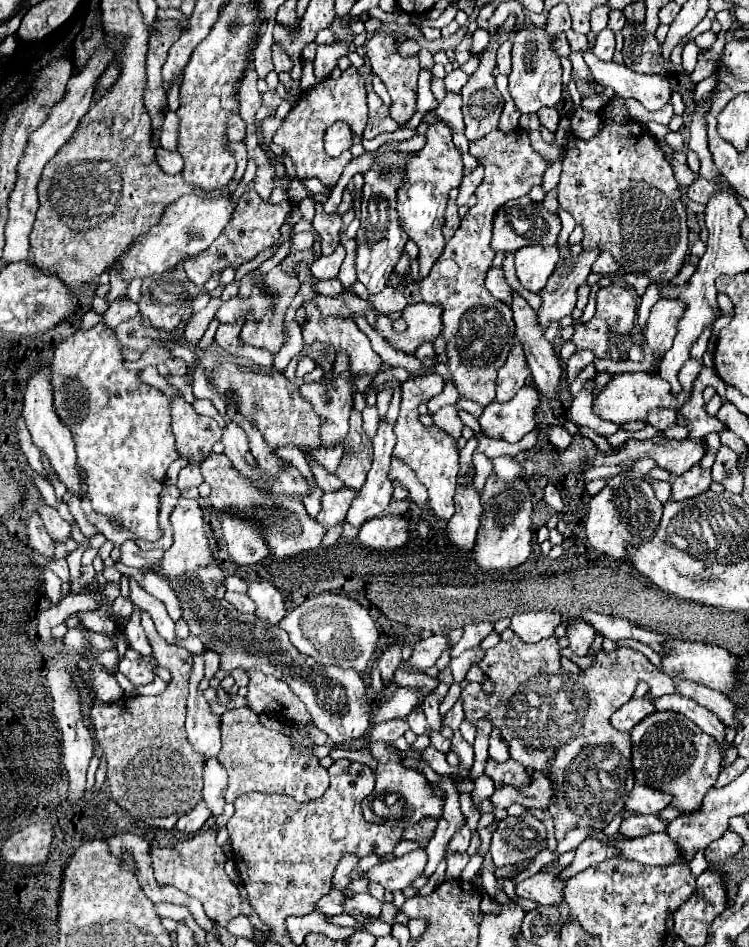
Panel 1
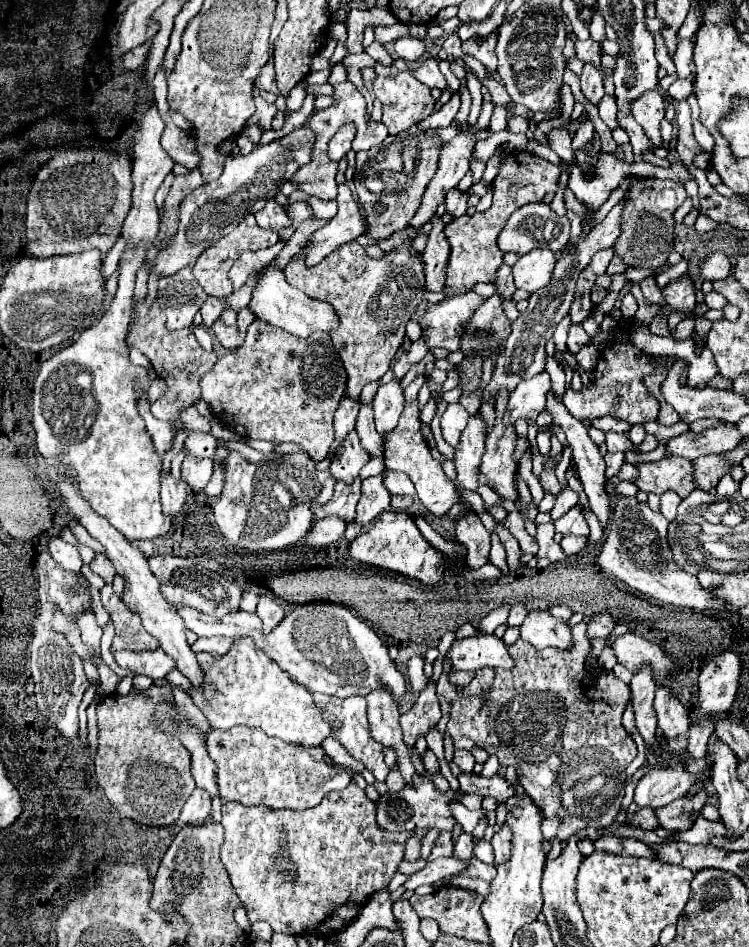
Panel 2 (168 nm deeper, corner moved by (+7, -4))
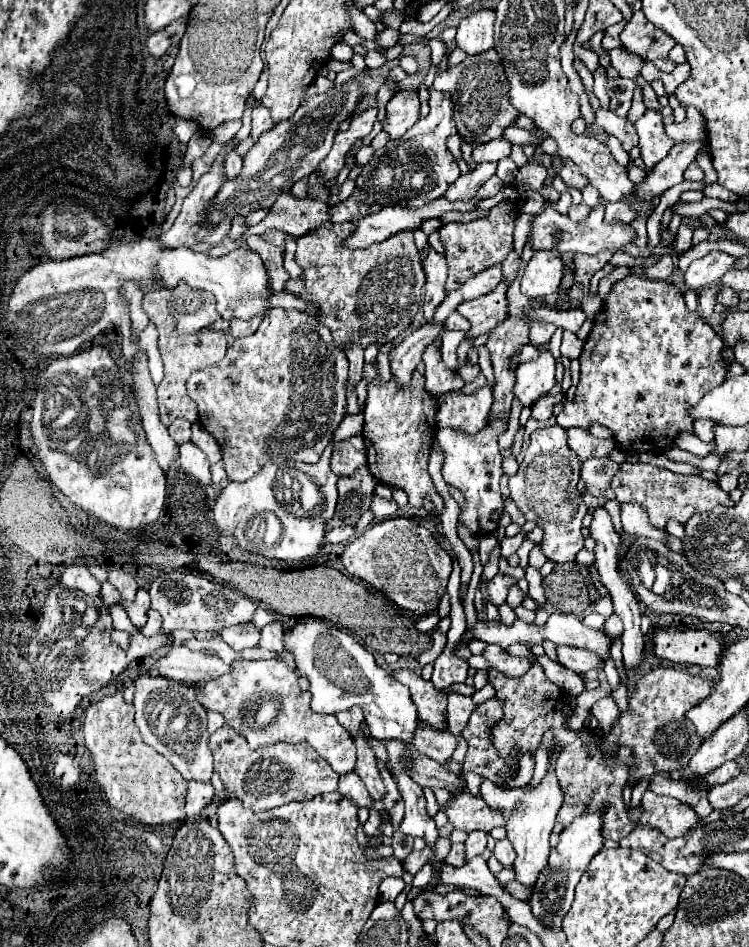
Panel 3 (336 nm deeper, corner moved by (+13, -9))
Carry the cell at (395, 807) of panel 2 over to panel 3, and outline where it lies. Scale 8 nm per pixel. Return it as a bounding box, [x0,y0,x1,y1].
[444,792,502,832]

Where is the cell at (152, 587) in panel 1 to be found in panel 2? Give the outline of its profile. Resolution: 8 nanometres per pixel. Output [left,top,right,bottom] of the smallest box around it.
[176,601,408,703]

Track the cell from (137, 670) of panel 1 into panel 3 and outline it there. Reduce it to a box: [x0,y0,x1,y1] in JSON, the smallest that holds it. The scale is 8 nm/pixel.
[154,646,230,682]

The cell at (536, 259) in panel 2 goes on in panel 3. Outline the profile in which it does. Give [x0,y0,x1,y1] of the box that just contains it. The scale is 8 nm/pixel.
[522,254,564,298]

